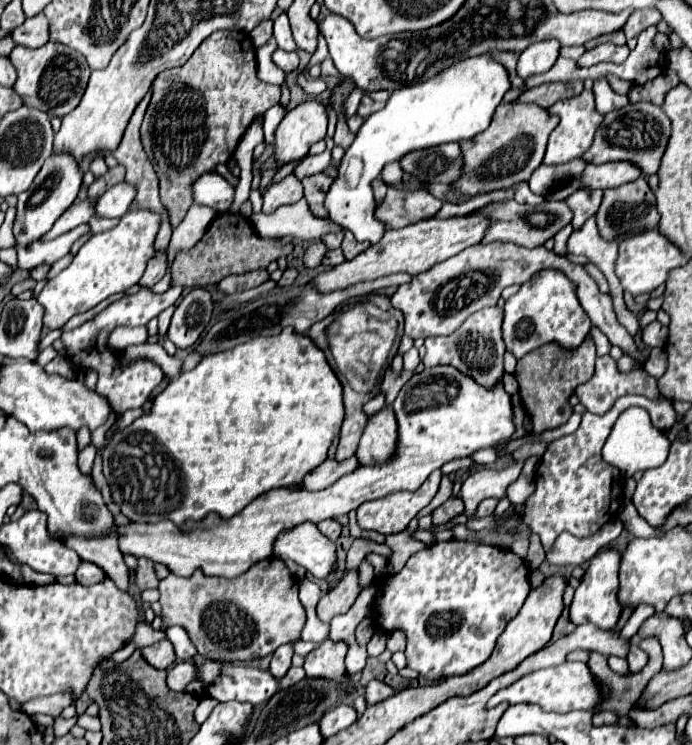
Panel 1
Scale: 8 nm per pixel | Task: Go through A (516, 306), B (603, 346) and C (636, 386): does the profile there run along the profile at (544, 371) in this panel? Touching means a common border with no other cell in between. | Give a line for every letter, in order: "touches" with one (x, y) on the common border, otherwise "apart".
A: touches (557, 345)
B: touches (594, 345)
C: touches (589, 378)

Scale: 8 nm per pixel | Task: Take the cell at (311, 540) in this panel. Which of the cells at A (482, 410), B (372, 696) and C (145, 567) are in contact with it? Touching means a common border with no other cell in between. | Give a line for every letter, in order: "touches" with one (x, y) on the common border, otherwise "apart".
A: touches (290, 529)
B: apart
C: apart

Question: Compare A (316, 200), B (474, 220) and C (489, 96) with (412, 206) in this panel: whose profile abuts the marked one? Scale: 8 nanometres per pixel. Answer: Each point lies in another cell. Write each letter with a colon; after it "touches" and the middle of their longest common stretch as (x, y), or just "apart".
A: apart
B: touches (412, 223)
C: touches (378, 218)

